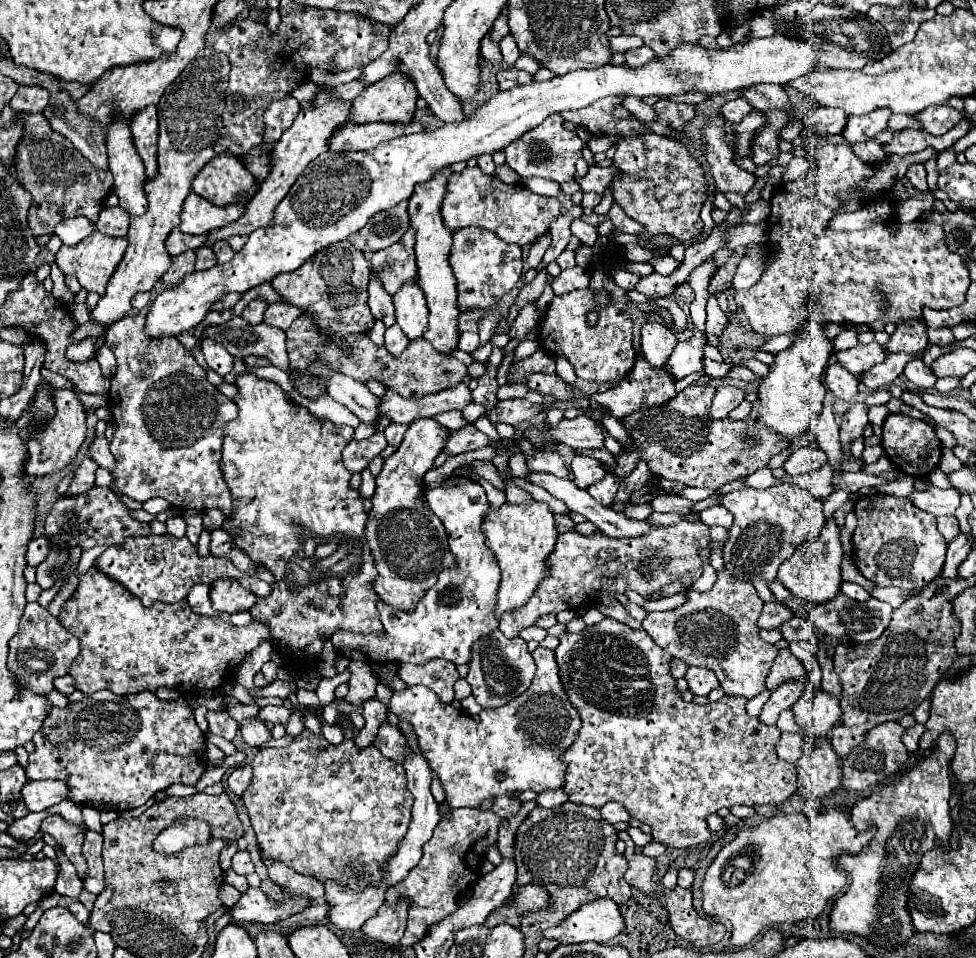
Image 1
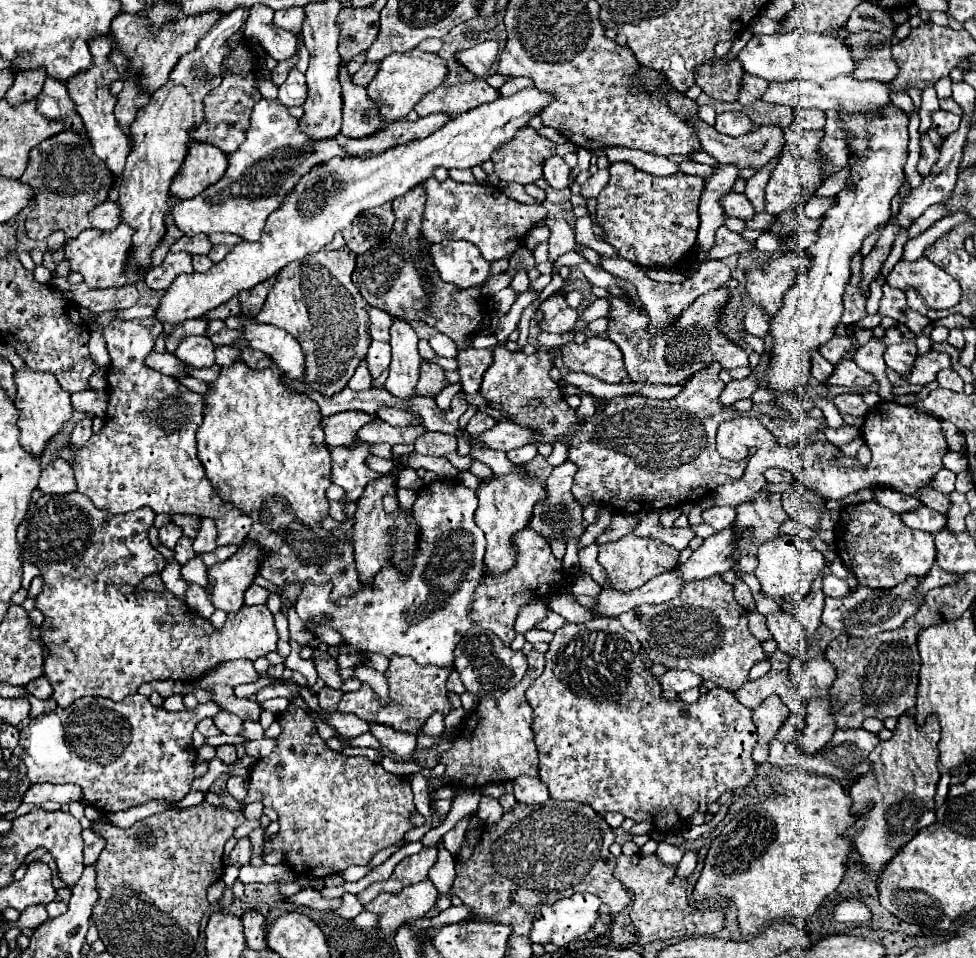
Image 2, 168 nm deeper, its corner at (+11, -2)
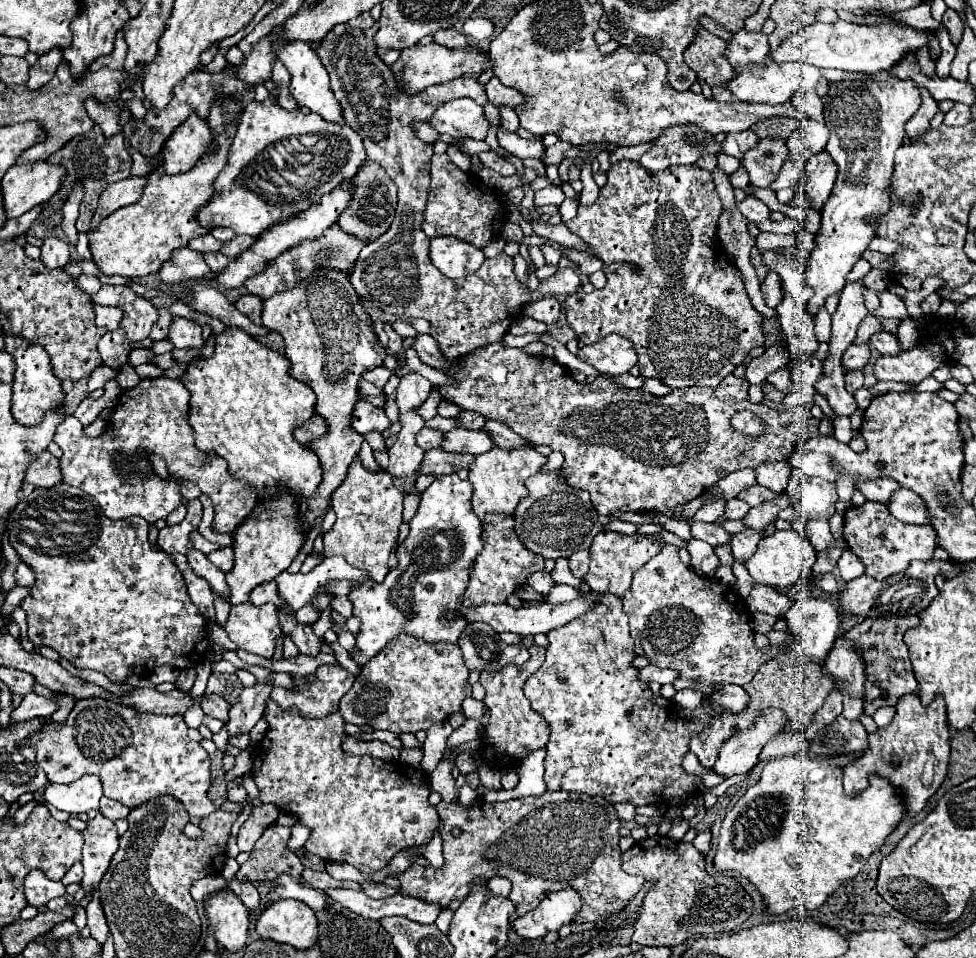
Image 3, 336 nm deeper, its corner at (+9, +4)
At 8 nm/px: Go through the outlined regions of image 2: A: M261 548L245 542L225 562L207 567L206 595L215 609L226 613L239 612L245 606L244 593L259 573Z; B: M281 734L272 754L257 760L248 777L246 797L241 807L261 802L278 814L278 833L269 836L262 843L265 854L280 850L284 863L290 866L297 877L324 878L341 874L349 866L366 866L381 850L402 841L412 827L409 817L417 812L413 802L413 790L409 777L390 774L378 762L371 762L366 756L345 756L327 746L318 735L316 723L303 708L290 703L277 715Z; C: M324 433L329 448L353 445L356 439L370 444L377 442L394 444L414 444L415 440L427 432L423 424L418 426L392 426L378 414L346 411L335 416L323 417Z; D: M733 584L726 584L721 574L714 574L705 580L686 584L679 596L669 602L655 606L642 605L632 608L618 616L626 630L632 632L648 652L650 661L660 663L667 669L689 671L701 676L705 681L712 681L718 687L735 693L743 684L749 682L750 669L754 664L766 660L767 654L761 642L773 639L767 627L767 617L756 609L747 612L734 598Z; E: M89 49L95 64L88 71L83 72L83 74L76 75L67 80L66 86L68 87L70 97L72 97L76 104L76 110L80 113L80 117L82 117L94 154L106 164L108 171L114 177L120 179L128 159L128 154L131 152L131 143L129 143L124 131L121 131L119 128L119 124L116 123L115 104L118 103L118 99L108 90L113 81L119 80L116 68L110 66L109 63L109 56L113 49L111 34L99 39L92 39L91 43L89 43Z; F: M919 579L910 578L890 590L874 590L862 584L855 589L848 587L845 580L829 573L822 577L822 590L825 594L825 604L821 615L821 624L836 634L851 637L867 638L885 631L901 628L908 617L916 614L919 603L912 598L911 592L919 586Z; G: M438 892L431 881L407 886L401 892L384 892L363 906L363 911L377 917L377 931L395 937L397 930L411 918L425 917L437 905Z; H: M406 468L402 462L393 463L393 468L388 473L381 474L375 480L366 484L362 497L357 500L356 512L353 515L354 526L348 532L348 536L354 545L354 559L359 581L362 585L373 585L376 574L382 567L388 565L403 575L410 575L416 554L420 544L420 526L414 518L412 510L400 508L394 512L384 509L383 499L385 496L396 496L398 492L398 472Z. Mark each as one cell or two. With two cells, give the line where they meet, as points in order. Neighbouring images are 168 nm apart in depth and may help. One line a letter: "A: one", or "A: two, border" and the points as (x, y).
A: one
B: one
C: two, border (381, 419), (368, 422), (358, 432), (357, 438)
D: two, border (749, 612), (747, 614), (748, 629), (760, 642)
E: one
F: two, border (851, 589), (843, 598), (825, 597)
G: one
H: one

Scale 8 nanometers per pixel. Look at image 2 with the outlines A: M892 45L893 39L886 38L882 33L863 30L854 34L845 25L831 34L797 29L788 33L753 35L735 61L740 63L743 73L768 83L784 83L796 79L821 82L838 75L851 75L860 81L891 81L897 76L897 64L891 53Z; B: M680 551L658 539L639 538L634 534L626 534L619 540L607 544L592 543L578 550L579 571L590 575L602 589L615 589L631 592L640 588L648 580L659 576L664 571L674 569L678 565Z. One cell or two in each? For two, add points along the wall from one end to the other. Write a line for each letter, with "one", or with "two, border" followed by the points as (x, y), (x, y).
A: two, border (829, 34), (839, 39), (847, 47), (854, 61), (851, 75)
B: two, border (599, 546), (597, 561), (602, 566), (613, 587)

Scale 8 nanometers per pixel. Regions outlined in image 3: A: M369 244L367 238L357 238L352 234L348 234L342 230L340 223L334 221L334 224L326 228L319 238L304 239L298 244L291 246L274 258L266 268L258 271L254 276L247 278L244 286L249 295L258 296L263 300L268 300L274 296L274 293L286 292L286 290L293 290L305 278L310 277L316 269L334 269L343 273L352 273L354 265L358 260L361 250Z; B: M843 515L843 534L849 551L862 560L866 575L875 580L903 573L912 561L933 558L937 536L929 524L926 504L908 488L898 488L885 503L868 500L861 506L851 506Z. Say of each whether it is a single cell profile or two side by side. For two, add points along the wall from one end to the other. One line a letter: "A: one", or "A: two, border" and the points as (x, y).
A: one
B: two, border (885, 503), (886, 508), (895, 517), (906, 523), (928, 524)

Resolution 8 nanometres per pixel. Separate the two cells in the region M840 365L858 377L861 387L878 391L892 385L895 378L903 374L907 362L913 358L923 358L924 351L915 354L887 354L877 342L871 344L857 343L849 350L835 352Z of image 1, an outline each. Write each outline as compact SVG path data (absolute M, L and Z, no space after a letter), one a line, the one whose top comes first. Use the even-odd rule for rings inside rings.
M874 341L871 344L857 343L857 346L853 346L849 350L837 350L835 356L840 365L859 377L862 373L870 370L874 364L886 361L888 354L880 344Z
M919 351L919 353L915 354L889 354L886 361L874 364L870 370L867 370L866 373L862 373L858 377L860 385L872 391L886 389L892 385L895 378L899 378L903 374L907 362L910 362L913 358L923 358L923 356L924 351Z

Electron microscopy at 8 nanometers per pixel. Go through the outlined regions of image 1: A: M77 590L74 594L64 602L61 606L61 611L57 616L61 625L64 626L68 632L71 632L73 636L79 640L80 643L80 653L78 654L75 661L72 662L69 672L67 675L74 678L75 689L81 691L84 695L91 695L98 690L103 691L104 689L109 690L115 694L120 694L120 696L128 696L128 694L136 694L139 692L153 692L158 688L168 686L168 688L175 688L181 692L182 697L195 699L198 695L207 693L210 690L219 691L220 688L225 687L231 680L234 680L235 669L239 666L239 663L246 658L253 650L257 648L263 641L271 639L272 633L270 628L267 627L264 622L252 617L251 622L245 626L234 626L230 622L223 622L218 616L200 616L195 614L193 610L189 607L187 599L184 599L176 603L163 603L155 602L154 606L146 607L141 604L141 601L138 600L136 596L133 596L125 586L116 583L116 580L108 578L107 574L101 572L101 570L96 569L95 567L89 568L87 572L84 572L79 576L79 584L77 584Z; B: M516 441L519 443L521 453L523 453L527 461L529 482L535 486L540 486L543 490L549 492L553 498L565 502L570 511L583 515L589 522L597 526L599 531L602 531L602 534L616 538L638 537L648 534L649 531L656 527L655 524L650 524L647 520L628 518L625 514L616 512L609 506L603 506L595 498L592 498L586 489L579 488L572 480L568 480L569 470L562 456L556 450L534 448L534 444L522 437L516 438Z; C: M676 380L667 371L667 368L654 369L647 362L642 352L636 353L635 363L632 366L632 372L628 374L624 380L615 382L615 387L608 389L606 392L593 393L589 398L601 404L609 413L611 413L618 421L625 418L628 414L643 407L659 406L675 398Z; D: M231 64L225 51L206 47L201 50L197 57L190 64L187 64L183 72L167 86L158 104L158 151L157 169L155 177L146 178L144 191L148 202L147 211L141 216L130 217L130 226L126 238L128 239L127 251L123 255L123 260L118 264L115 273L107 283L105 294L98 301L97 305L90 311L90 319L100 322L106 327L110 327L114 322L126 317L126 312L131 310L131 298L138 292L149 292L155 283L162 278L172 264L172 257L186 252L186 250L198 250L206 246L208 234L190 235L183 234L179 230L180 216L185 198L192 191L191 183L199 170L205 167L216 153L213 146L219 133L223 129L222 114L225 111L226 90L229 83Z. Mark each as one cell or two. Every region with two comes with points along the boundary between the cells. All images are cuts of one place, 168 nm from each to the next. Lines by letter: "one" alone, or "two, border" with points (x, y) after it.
A: one
B: two, border (529, 469), (546, 470), (558, 477), (567, 479)
C: one
D: two, border (178, 227), (176, 226), (165, 239), (166, 251), (171, 257)

